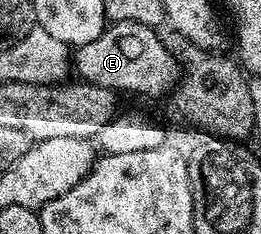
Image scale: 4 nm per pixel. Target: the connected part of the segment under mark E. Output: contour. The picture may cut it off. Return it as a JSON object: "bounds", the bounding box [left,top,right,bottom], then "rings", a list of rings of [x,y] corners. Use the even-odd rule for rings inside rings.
{"bounds":[75,20,183,96],"rings":[[[118,20],[110,23],[105,32],[89,42],[87,45],[78,47],[75,52],[75,72],[78,72],[80,79],[87,84],[112,88],[118,94],[134,92],[137,96],[165,96],[176,89],[183,76],[183,68],[173,57],[173,52],[161,41],[161,36],[156,27],[148,24],[140,24],[134,20]]]}

